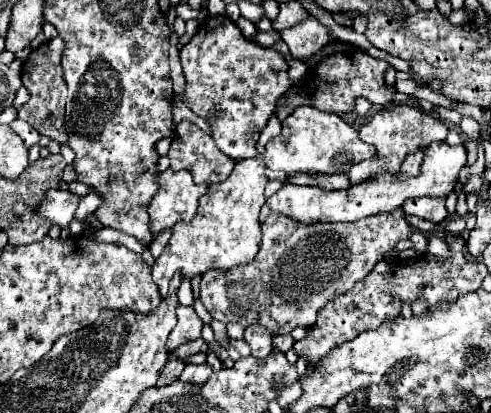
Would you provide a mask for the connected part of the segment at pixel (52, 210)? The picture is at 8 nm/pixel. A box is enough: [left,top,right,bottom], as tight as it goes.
[40,189,80,227]

